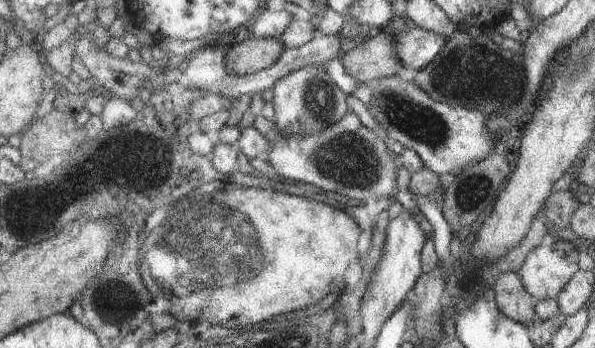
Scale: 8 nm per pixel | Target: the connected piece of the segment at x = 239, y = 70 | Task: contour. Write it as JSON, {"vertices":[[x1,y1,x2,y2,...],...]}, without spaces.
{"vertices":[[248,37,227,48,226,65,236,75,255,74,272,67,286,51,279,38]]}

